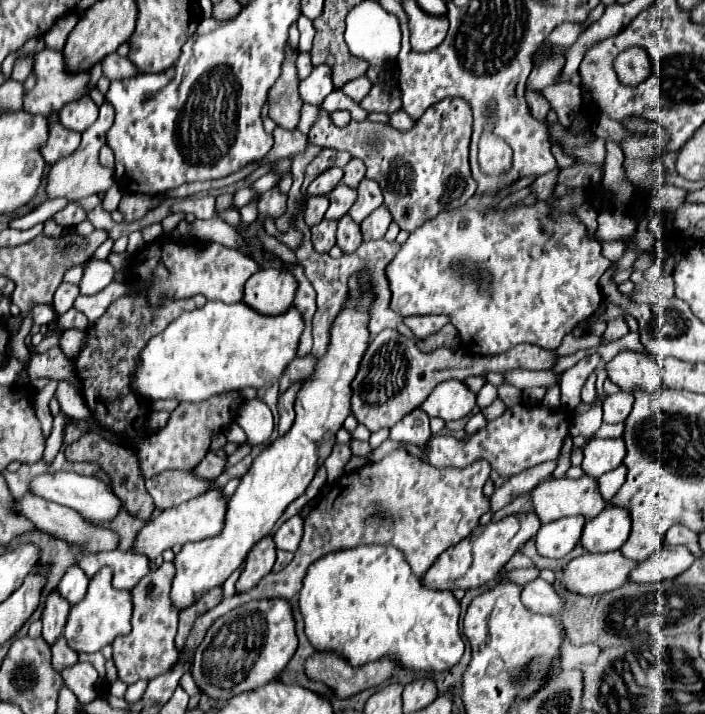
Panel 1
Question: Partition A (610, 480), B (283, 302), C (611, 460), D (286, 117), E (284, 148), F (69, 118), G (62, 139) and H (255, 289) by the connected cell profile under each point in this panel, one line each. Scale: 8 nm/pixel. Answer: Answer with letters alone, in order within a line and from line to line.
A
B H
C
D
E
F
G

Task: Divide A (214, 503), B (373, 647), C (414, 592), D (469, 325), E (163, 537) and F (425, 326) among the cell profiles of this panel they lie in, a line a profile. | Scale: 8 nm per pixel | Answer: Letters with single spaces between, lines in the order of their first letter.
A E
B C
D
F

